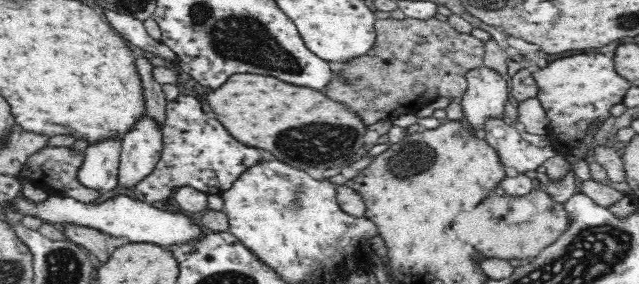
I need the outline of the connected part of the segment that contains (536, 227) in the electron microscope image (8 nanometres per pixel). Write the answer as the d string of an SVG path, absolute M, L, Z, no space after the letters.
M539 190L521 197L493 194L473 212L459 216L455 228L459 228L457 232L461 232L459 236L463 240L467 240L486 258L500 258L518 264L537 257L564 233L569 224L564 207L551 201L547 192Z

